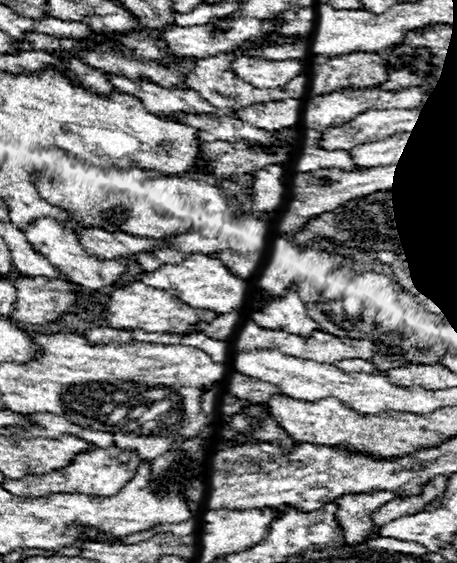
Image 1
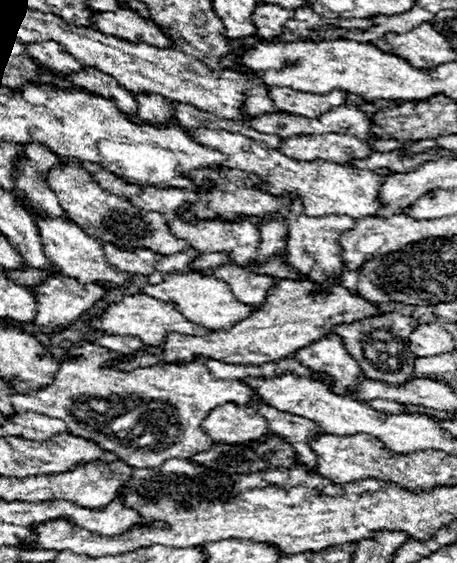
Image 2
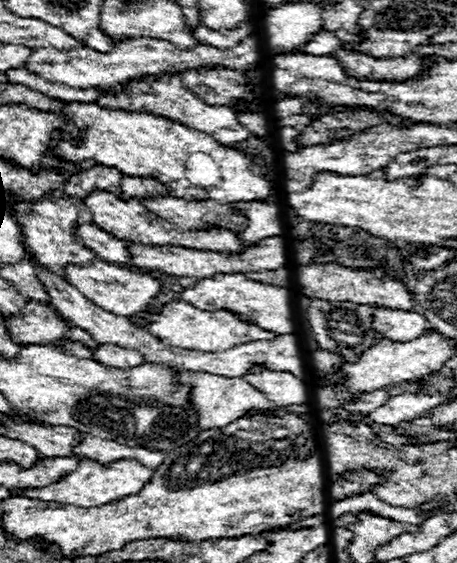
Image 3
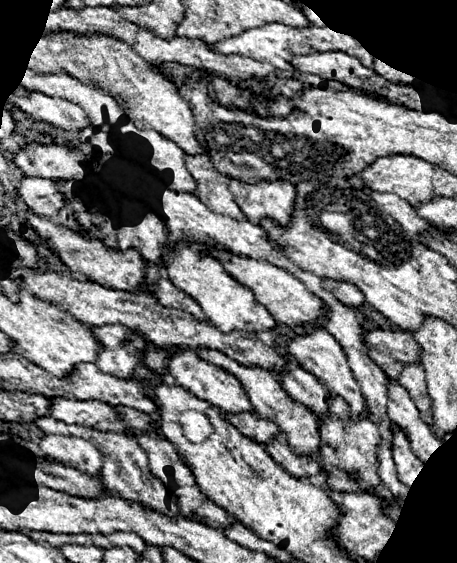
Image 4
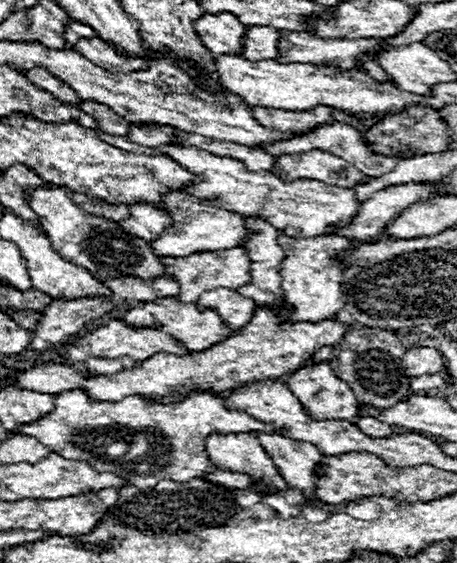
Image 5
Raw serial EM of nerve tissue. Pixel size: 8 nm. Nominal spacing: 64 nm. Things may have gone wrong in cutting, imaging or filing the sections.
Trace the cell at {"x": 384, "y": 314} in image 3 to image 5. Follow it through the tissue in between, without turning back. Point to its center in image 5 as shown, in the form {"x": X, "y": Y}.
{"x": 419, "y": 363}

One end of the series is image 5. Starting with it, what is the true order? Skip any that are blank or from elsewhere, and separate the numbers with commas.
5, 2, 1, 4, 3

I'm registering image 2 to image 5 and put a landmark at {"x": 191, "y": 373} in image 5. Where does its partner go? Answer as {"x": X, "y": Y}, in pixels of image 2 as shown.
{"x": 200, "y": 351}

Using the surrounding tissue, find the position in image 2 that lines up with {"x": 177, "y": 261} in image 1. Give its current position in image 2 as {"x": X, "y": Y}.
{"x": 187, "y": 276}

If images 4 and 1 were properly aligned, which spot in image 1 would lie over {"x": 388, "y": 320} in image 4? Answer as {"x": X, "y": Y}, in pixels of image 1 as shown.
{"x": 48, "y": 331}

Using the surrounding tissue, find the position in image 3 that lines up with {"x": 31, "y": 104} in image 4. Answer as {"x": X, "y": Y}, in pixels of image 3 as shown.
{"x": 445, "y": 406}

